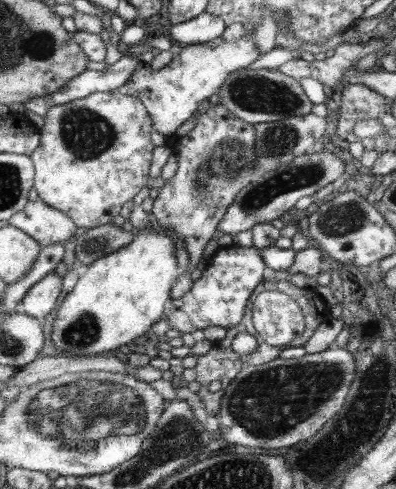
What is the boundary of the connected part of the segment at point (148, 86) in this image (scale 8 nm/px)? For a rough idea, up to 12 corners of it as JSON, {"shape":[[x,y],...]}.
{"shape":[[254,31],[186,45],[161,71],[140,65],[118,91],[176,131],[260,56]]}

